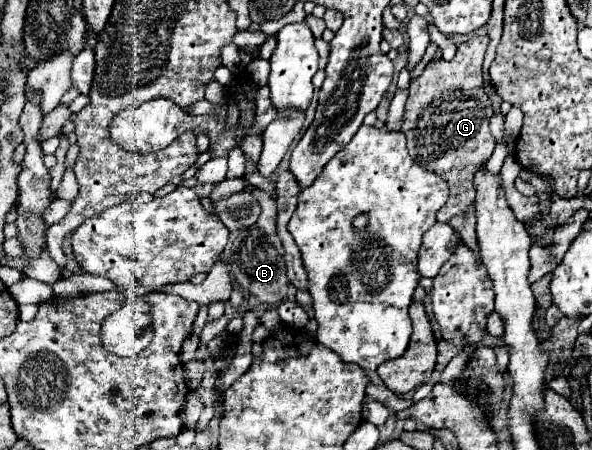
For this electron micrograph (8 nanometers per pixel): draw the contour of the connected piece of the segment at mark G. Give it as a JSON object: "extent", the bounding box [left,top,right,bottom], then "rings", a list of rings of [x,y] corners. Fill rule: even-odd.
{"extent":[401,36,495,222],"rings":[[[473,36],[457,48],[451,62],[443,58],[431,60],[425,72],[409,86],[409,98],[401,124],[409,156],[419,166],[437,172],[451,190],[447,204],[437,212],[437,222],[447,222],[471,206],[475,198],[473,176],[495,150],[495,140],[489,130],[493,108],[483,90],[483,56],[487,46],[489,36]]]}

